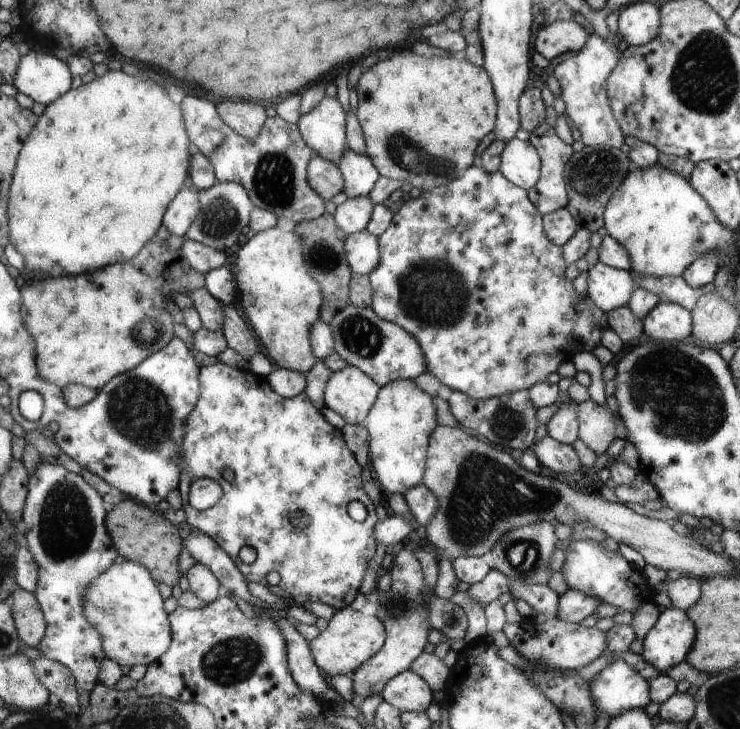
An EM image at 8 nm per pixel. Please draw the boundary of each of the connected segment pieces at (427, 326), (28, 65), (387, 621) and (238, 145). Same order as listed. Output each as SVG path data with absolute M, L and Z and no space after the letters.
M474 165L464 175L452 183L422 191L417 198L405 198L404 204L394 212L391 225L379 236L380 260L369 274L373 288L371 308L379 317L401 325L415 336L423 348L427 360L427 370L438 377L452 391L462 391L475 399L489 399L520 389L529 390L538 383L548 381L548 376L558 370L558 366L578 352L591 352L600 346L604 331L609 328L606 311L599 309L591 298L578 296L572 282L566 280L566 259L563 248L554 244L545 230L542 230L542 214L533 201L528 200L529 191L511 182L499 170L488 172L483 166Z
M30 51L19 58L13 85L18 92L46 106L60 99L70 88L72 74L66 62L44 51Z
M402 549L392 565L387 567L392 582L388 591L379 591L379 607L375 614L385 625L387 634L385 646L350 674L354 682L353 690L356 691L356 699L352 704L364 701L372 693L381 692L389 680L401 672L410 670L413 660L424 653L424 646L428 644L428 634L434 629L433 624L427 619L429 615L427 602L436 596L436 591L429 587L421 561L412 551Z
M186 96L182 100L182 112L186 112L186 128L189 131L190 140L195 144L197 151L205 153L212 161L216 169L216 177L220 182L233 182L242 185L249 194L250 200L256 207L270 211L278 218L288 218L292 222L300 223L301 220L320 219L326 213L324 209L325 198L311 187L308 179L308 166L313 158L318 156L317 150L312 148L305 137L301 135L297 123L289 123L282 120L277 114L268 117L261 133L252 139L247 139L234 132L233 129L222 120L217 111L217 105L207 102L204 98Z

